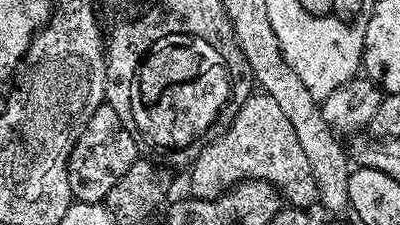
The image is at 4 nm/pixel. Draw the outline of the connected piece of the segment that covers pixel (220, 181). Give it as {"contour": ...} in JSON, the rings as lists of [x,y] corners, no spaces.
{"contour":[[[251,93],[241,103],[238,115],[230,122],[219,142],[210,142],[198,154],[190,170],[190,190],[194,198],[216,198],[240,182],[253,180],[273,186],[291,207],[310,208],[318,197],[316,180],[309,170],[308,159],[300,148],[288,117],[284,116],[272,96]]]}

